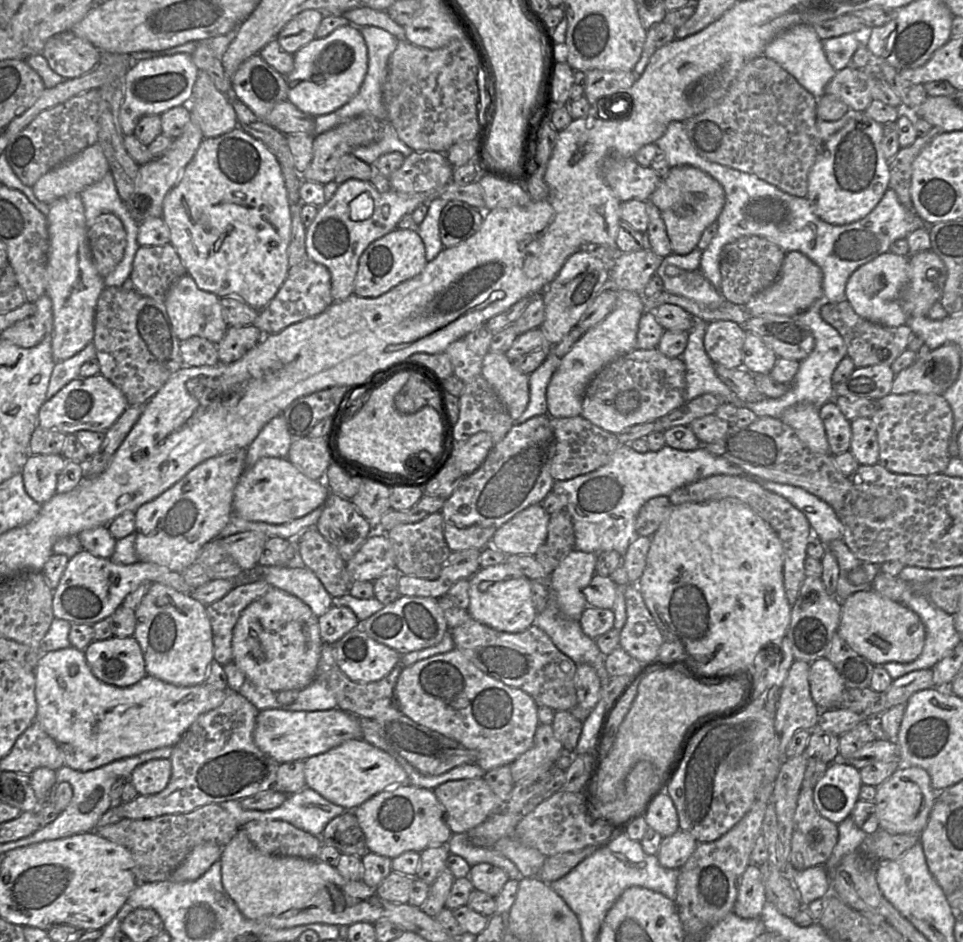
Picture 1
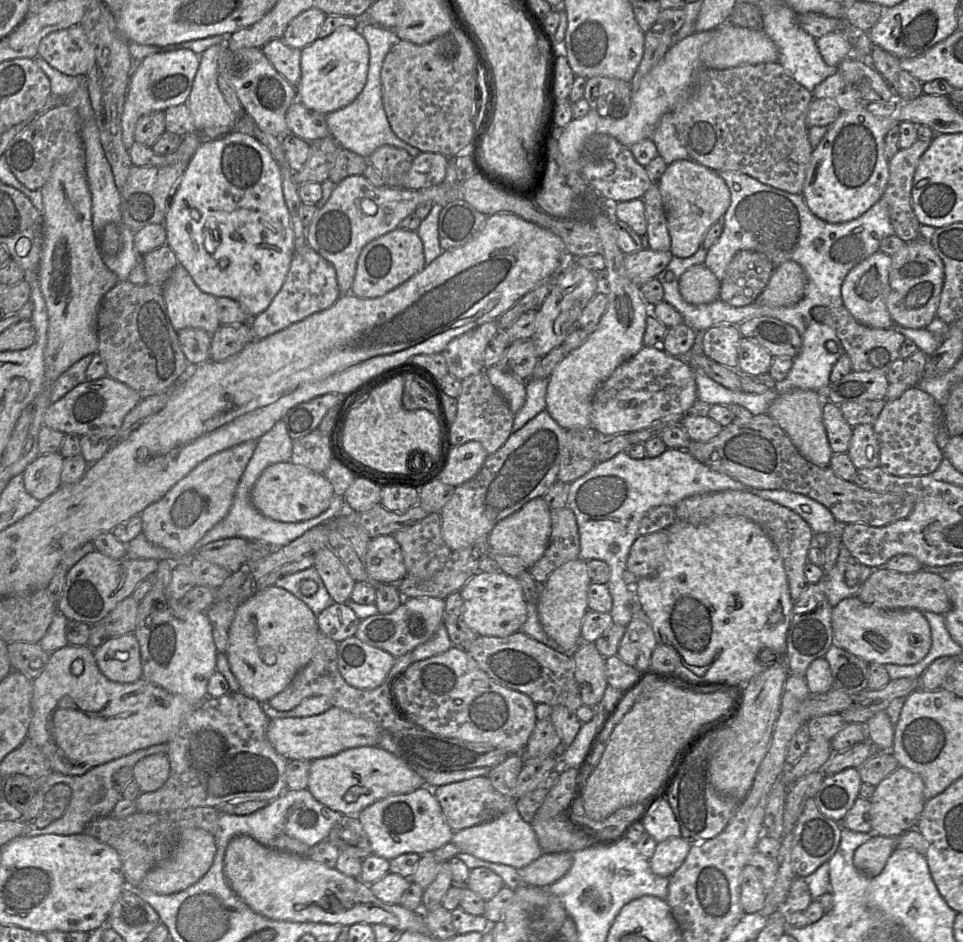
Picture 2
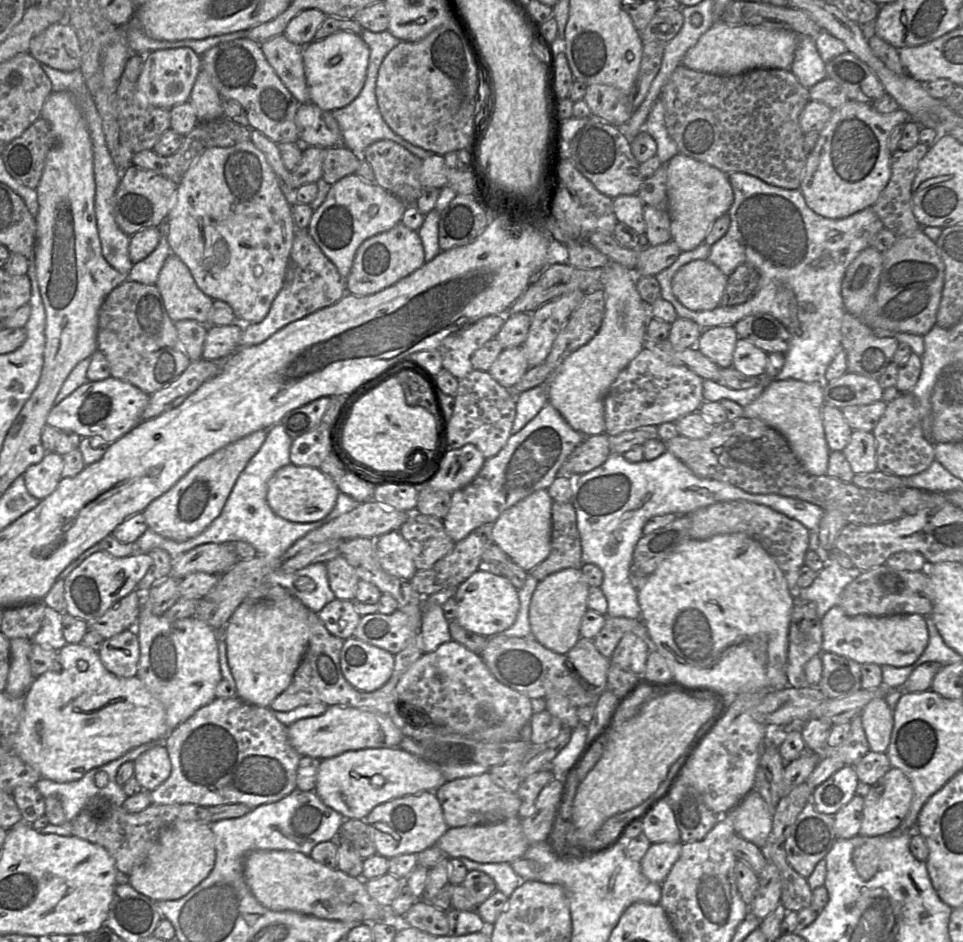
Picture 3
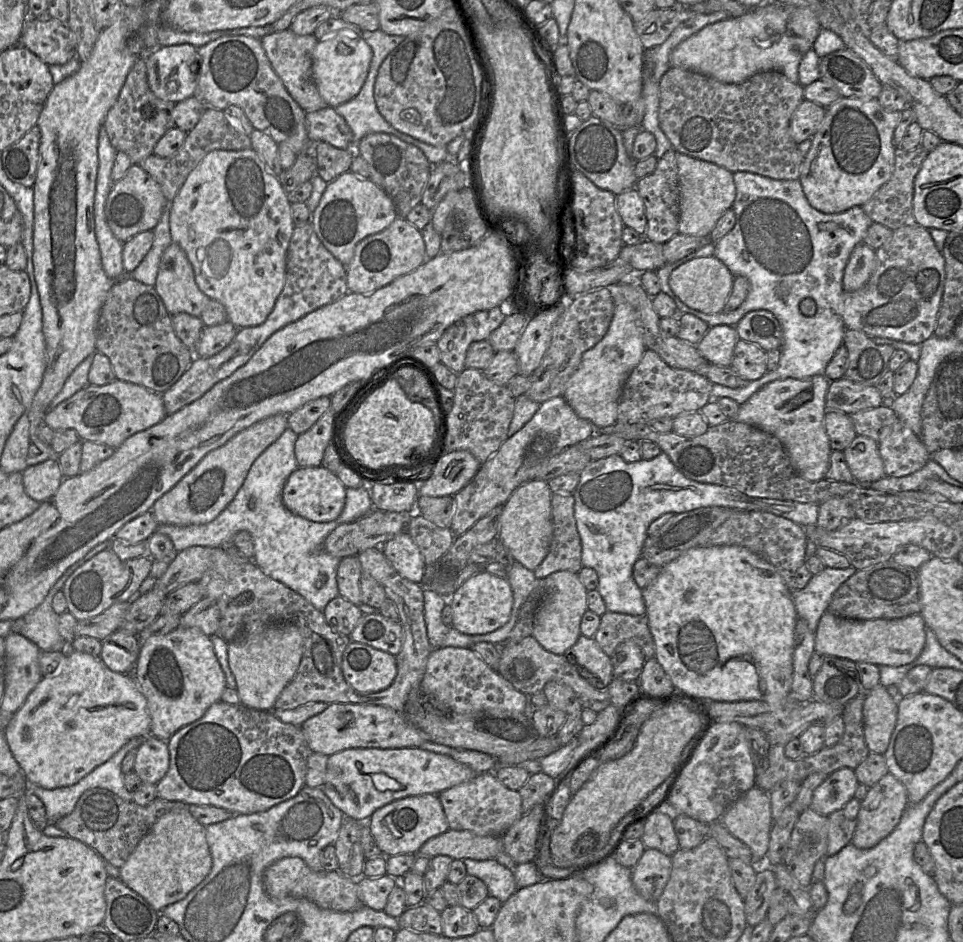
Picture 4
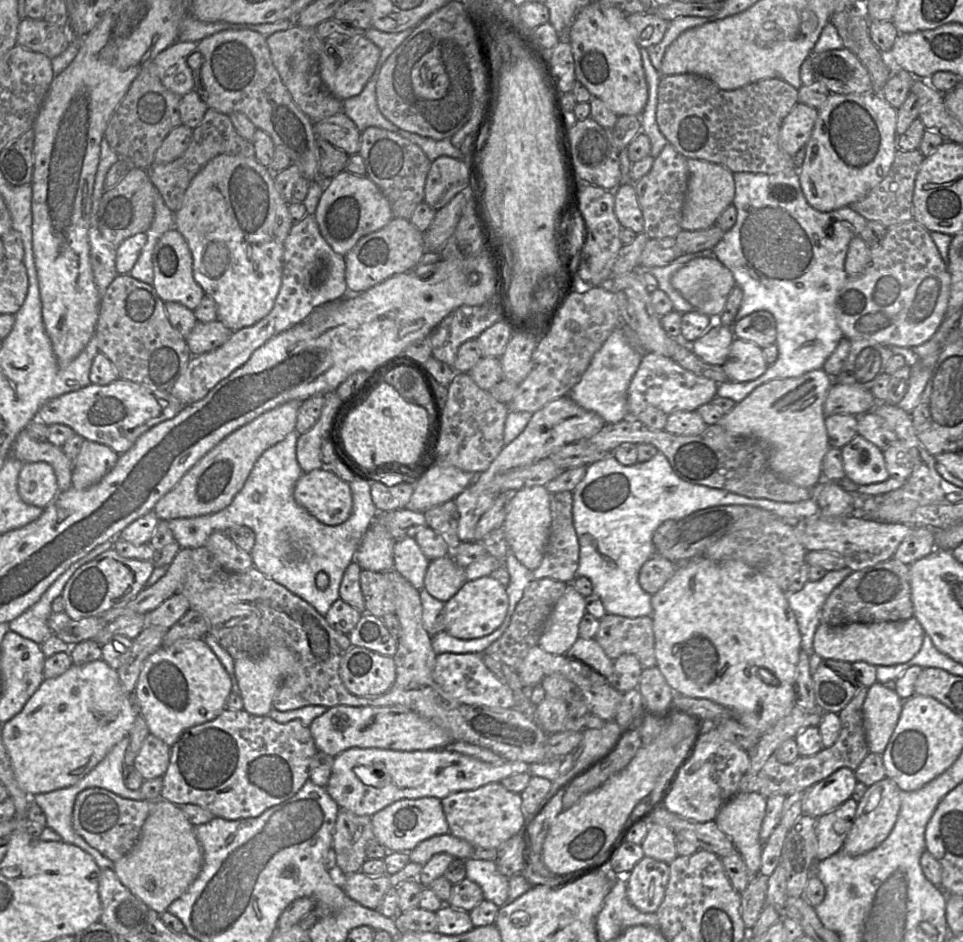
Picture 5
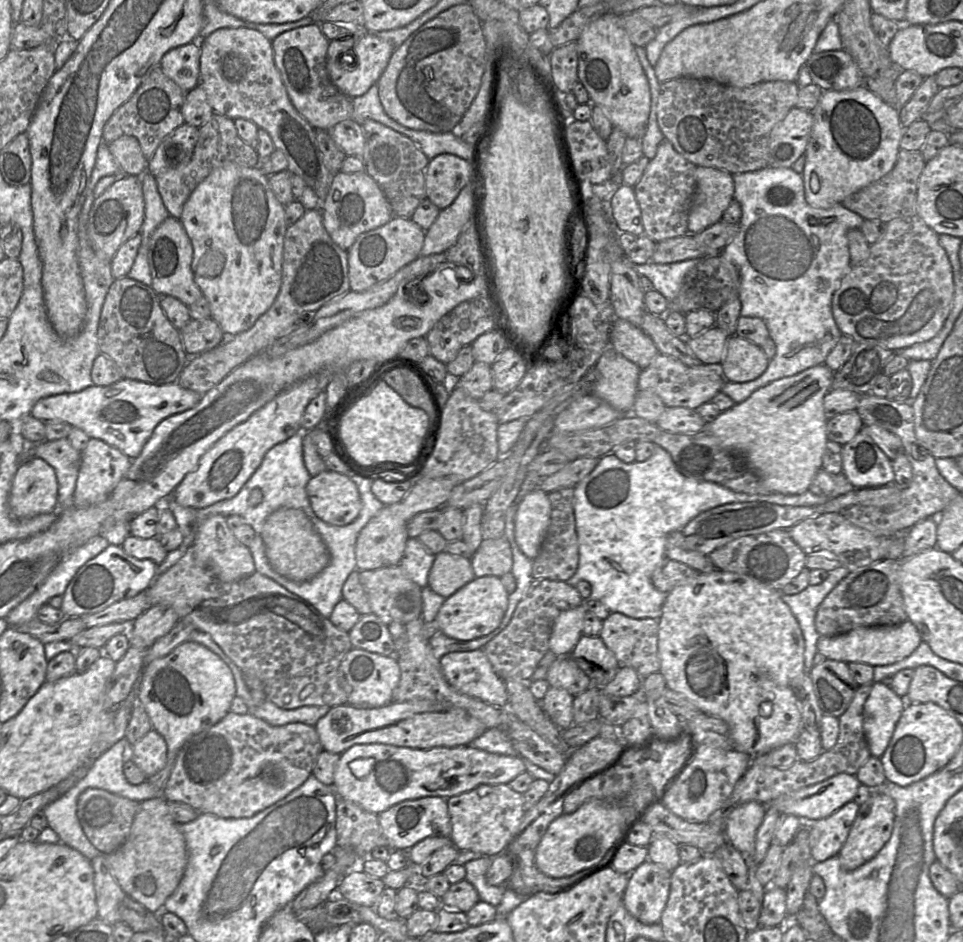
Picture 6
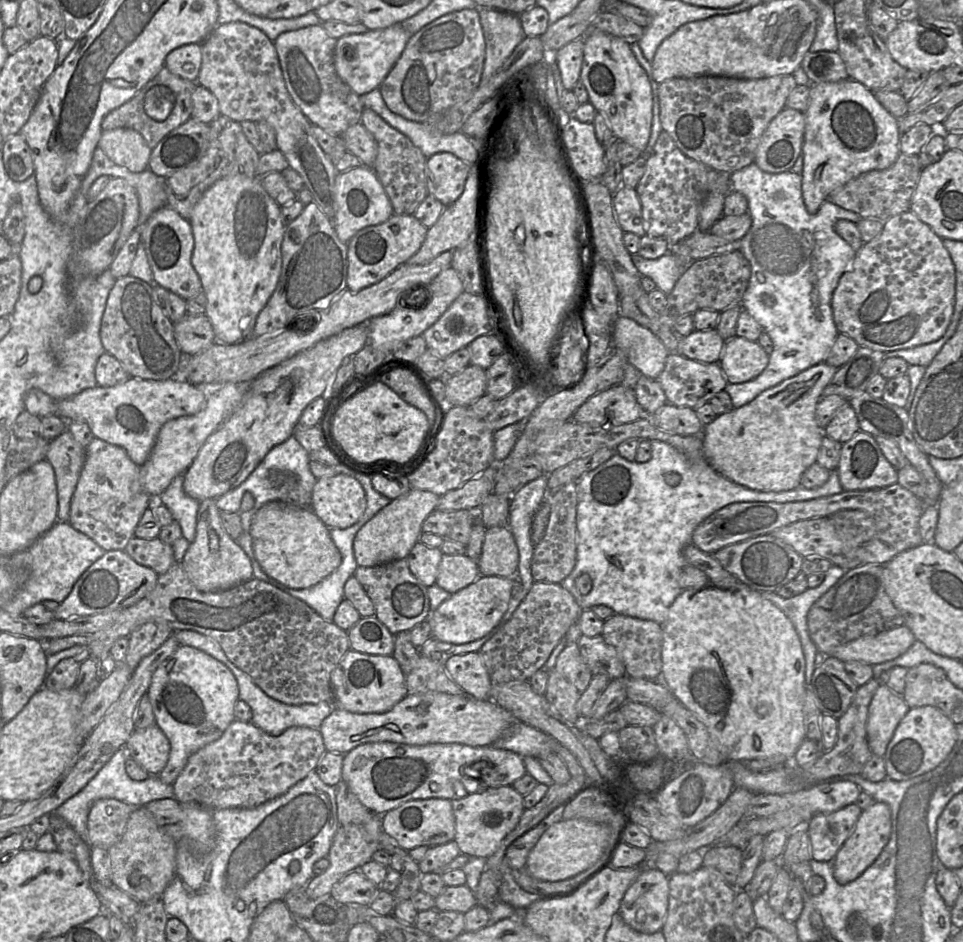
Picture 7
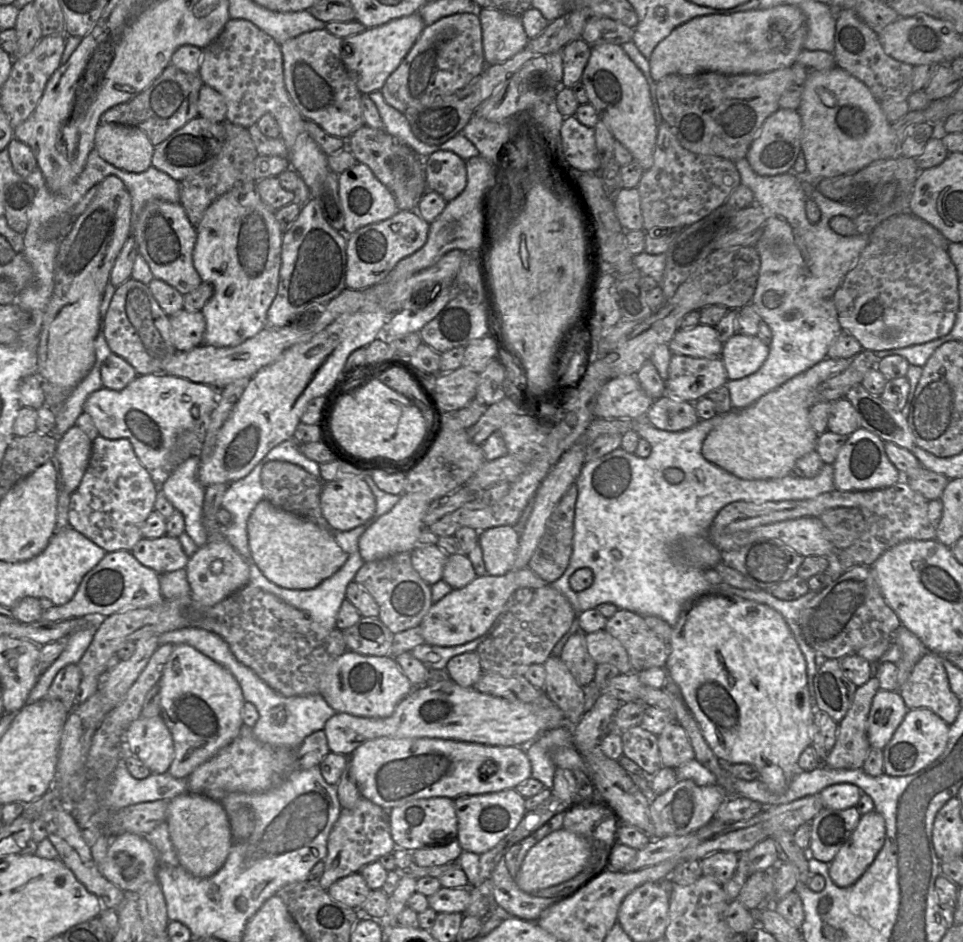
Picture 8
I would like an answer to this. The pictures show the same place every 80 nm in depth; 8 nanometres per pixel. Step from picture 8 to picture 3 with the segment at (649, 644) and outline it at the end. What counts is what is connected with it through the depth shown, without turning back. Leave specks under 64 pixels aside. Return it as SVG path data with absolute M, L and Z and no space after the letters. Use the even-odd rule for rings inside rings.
M606 616L603 628L593 639L594 645L605 658L610 659L620 640L628 633L635 634L651 643L647 627L642 619Z

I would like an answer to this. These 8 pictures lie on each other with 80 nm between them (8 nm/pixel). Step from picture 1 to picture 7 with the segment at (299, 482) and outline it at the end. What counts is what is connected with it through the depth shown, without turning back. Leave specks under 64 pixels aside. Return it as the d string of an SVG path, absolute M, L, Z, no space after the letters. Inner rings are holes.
M353 476L322 477L312 490L311 509L329 528L354 525L363 516L366 505L364 488Z

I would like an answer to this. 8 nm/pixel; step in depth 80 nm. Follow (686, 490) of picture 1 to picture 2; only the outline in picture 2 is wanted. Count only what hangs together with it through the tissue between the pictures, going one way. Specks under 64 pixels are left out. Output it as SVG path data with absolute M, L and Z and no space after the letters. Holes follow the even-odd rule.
M725 490L687 497L675 506L676 518L692 525L708 523L717 517L741 516L758 524L776 546L784 564L790 595L796 601L808 584L804 566L808 561L813 531L808 523L791 509L748 491Z

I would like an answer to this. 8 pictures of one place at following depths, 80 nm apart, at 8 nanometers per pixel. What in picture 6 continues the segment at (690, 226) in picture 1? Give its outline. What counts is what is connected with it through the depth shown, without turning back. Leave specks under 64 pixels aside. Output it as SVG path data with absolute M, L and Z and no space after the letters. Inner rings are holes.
M696 167L696 189L688 214L688 234L697 234L722 219L734 199L734 181L729 172Z

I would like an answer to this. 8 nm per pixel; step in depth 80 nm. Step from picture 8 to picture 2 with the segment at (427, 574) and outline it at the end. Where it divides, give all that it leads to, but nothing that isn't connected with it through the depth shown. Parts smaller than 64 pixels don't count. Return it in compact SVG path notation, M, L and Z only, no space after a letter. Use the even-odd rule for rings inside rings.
M380 535L370 540L365 570L377 583L397 585L407 576L400 545L393 535Z

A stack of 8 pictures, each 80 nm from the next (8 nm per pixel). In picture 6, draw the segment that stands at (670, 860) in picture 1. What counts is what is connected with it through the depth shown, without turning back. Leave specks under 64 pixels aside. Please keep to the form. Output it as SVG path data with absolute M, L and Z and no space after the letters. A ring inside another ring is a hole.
M646 860L628 875L622 903L645 925L659 923L668 900L671 872Z

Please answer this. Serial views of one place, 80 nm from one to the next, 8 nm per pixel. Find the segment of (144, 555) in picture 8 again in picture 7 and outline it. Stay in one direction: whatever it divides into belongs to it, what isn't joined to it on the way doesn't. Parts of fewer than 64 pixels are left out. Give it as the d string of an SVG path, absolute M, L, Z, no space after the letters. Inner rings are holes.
M133 537L125 551L137 563L153 569L158 575L166 573L177 563L173 546L158 537L153 539Z

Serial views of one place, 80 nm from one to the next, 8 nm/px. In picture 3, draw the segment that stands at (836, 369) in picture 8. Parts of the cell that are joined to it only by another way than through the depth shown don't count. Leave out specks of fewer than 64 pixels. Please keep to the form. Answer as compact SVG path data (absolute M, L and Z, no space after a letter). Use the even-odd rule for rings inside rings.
M786 379L770 382L761 395L753 402L743 407L744 418L758 418L777 430L788 441L793 453L812 475L825 475L828 467L830 449L827 445L822 421L822 408L824 406L823 383L807 383L795 379Z

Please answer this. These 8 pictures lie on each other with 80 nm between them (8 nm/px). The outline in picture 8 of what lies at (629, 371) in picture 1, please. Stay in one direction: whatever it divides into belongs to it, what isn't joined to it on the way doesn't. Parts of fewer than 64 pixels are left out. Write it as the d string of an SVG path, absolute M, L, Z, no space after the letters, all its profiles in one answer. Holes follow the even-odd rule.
M672 354L665 387L666 393L673 398L694 404L727 382L720 357L693 358Z

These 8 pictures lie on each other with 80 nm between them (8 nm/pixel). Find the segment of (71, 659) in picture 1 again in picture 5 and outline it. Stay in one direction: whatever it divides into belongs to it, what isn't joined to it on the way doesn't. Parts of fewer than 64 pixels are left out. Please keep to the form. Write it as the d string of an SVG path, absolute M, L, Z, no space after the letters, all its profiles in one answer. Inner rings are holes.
M103 659L72 665L62 675L44 679L24 708L2 725L2 741L15 778L31 798L75 785L101 762L123 738L128 737L139 714L133 694L126 692L118 673Z

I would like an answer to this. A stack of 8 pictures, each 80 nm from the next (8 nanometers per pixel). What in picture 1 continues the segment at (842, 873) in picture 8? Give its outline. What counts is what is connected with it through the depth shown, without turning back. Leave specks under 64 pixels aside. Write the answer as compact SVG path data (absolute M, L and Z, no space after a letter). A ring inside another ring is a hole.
M900 766L892 776L877 786L876 790L873 803L879 828L890 834L920 835L928 823L937 796L928 773L919 767Z

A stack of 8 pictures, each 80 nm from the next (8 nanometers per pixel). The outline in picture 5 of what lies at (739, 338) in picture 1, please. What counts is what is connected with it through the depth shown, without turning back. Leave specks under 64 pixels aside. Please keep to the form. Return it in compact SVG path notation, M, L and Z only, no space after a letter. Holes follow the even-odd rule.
M714 322L702 336L687 344L704 362L722 366L727 360L734 339L735 335L730 326Z

